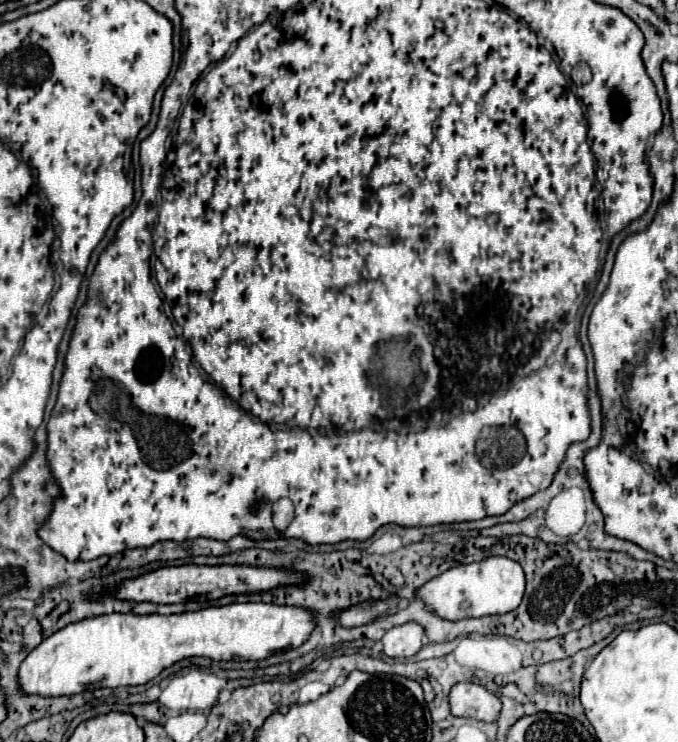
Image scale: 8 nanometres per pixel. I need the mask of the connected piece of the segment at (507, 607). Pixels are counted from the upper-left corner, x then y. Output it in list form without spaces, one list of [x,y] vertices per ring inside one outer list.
[[[488,557],[478,563],[452,567],[442,575],[432,577],[416,591],[416,595],[434,615],[448,621],[460,621],[466,617],[486,617],[514,611],[522,601],[524,587],[526,581],[520,563],[508,557]]]

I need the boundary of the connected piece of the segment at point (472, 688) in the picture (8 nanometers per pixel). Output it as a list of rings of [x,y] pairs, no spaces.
[[[458,683],[450,691],[450,709],[456,717],[492,723],[500,715],[502,701],[478,683]]]

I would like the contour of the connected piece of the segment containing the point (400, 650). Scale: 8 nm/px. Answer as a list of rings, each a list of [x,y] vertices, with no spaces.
[[[406,623],[400,627],[392,627],[382,637],[382,653],[392,659],[414,657],[424,647],[424,629],[418,623]]]

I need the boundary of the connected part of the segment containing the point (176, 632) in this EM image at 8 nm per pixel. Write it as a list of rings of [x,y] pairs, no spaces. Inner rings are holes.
[[[232,603],[224,607],[208,607],[182,615],[100,615],[72,623],[52,637],[44,639],[20,665],[18,683],[24,695],[60,697],[76,695],[88,689],[120,687],[120,685],[144,685],[152,681],[162,669],[188,657],[208,657],[214,661],[258,661],[278,651],[296,649],[316,629],[316,613],[304,607],[268,605],[268,603]]]

